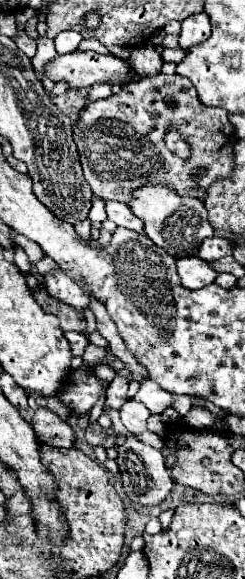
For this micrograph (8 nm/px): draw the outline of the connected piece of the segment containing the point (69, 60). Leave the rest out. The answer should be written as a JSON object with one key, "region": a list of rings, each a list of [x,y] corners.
{"region":[[[72,51],[68,55],[56,55],[46,67],[44,75],[52,79],[54,83],[64,81],[70,89],[82,89],[82,87],[92,87],[102,81],[110,81],[116,85],[124,85],[130,81],[130,71],[126,71],[126,61],[118,59],[114,55],[98,55],[94,51]]]}

